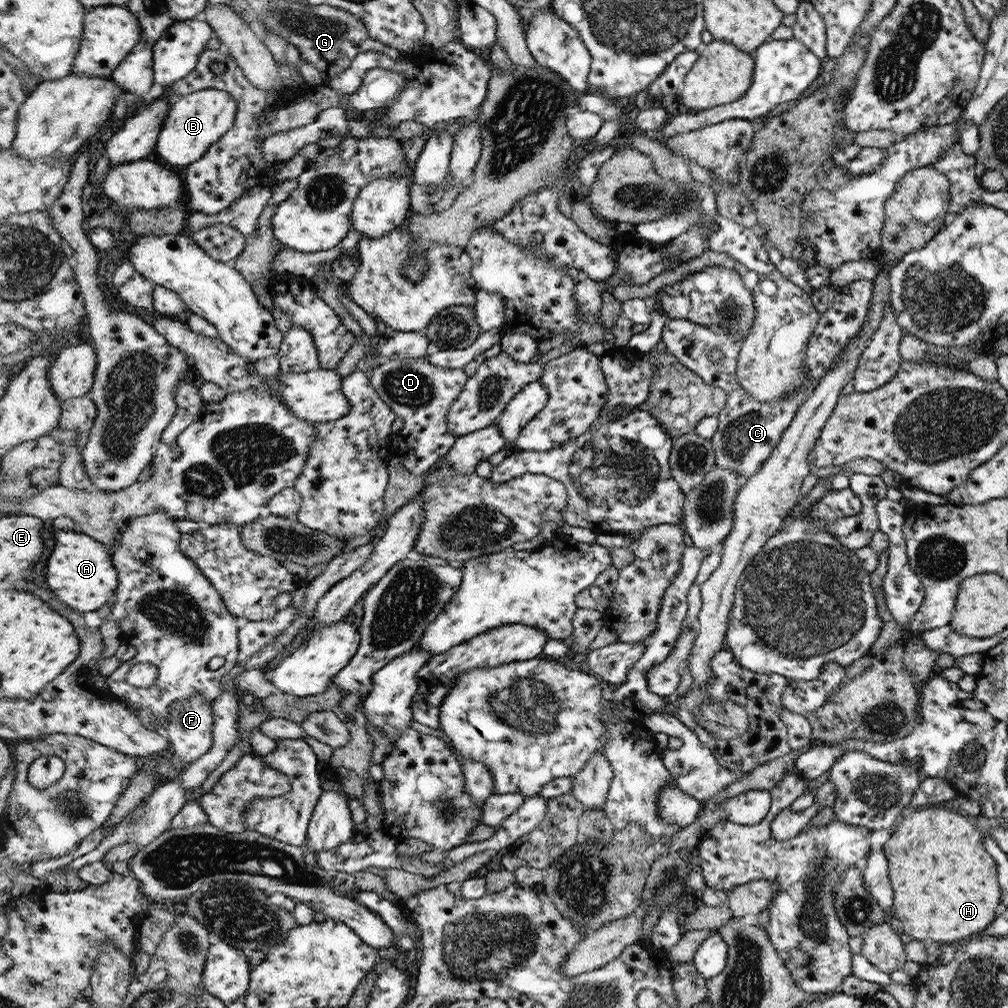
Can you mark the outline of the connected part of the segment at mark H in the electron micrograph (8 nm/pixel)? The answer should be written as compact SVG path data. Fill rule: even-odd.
M941 805L927 806L907 812L896 824L890 840L884 845L884 854L890 862L890 882L894 888L894 910L896 918L902 922L900 932L906 932L918 941L950 944L967 936L975 936L996 916L996 906L1000 904L1000 886L996 880L996 862L984 850L982 838L976 826L966 818L966 814L956 814L943 809Z

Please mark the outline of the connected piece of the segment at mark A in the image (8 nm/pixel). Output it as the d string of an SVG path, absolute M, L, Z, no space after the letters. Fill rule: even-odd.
M54 530L56 546L49 559L48 584L62 598L64 604L81 613L100 610L117 594L120 586L120 572L116 569L113 554L104 542L86 533L73 530Z

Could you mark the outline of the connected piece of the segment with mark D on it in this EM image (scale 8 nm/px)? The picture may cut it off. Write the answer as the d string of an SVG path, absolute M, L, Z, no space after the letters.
M428 355L424 358L388 358L383 359L382 363L379 365L378 368L374 368L371 371L371 384L375 388L375 391L393 408L393 411L396 413L396 416L398 418L404 419L404 426L402 427L402 430L400 431L400 434L398 435L400 438L400 441L398 442L400 452L402 452L401 461L402 464L412 473L418 476L419 474L422 474L426 472L427 470L431 469L441 458L441 456L445 456L448 451L451 450L451 447L454 446L456 439L458 436L455 434L452 434L450 431L448 431L448 425L447 425L447 416L450 414L450 408L452 407L452 404L454 404L455 400L458 399L458 396L462 394L463 388L467 384L467 380L470 378L468 374L465 372L463 368L447 368L442 369L438 368L435 365L430 365L427 361Z

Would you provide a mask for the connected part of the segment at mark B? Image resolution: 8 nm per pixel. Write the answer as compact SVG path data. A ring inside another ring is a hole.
M209 89L178 98L167 118L163 134L160 135L157 152L160 159L171 166L189 166L203 160L208 149L219 143L223 136L235 126L238 101L228 92Z

